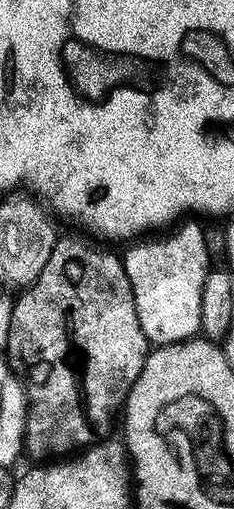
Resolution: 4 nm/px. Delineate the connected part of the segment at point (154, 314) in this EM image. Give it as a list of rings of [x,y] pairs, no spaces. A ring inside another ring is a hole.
[[[185,220],[180,223],[185,225],[177,224],[168,231],[173,233],[153,236],[153,241],[137,240],[122,253],[124,270],[134,291],[134,307],[138,307],[138,323],[153,346],[188,341],[200,333],[202,283],[206,283],[210,262],[204,229],[196,221]]]

